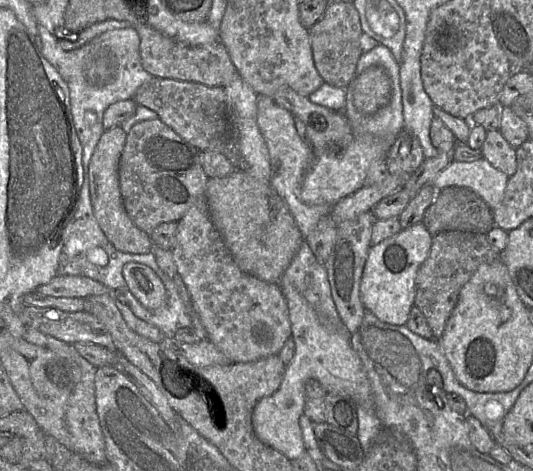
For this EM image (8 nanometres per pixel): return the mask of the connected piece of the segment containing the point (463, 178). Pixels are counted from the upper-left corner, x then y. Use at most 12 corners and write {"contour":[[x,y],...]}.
{"contour":[[481,157],[451,161],[431,185],[469,188],[493,210],[509,176]]}

